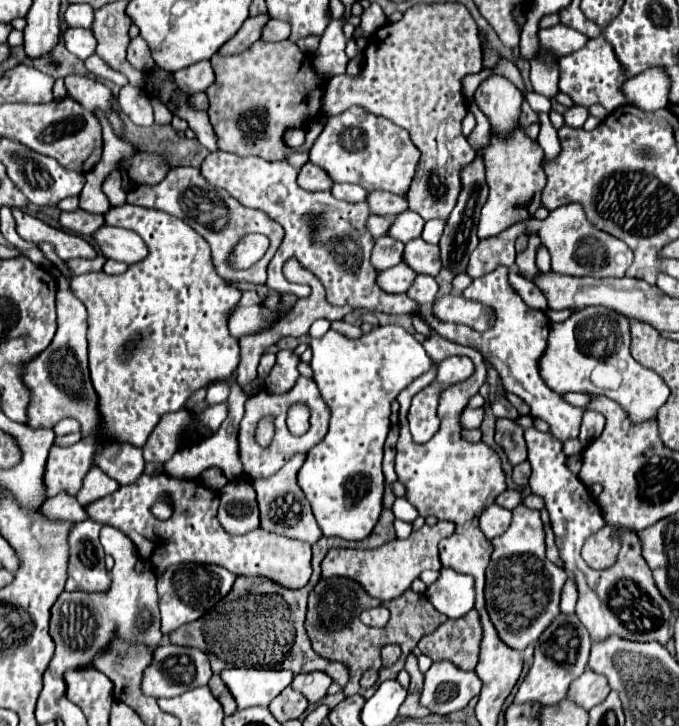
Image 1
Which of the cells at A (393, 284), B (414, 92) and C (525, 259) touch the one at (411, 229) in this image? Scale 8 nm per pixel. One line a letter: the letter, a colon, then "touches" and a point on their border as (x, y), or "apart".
A: apart
B: touches (417, 213)
C: apart

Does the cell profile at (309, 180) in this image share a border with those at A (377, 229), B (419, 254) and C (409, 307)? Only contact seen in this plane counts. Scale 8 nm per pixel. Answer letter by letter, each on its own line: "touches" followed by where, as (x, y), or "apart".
A: apart
B: apart
C: touches (307, 189)

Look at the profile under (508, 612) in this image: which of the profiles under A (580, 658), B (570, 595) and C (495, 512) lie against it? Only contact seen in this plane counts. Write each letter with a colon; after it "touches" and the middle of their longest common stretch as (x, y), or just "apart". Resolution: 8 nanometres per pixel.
A: touches (546, 628)
B: touches (561, 593)
C: touches (505, 529)

